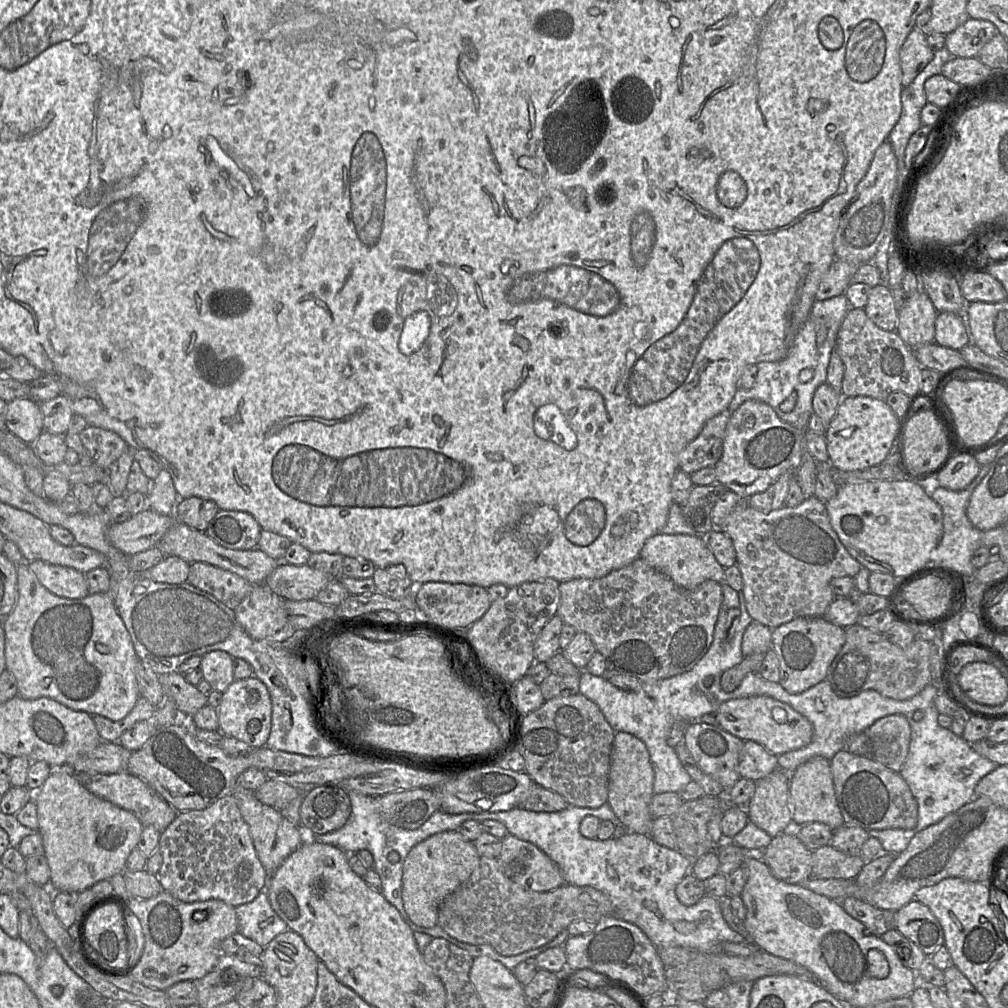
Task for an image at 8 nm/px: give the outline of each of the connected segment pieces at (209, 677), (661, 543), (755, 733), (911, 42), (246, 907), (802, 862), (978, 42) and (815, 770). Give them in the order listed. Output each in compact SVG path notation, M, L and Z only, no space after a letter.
M223 650L208 652L202 656L201 665L204 680L213 690L224 692L235 680L233 671L233 657Z
M658 533L646 540L640 552L640 557L648 565L659 570L669 577L676 585L684 589L694 589L706 580L713 580L718 583L725 581L725 569L718 563L707 543L706 536L686 534L663 534Z
M765 695L730 699L719 706L715 716L723 730L743 741L755 741L776 756L807 746L813 737L812 724L804 716L788 704Z
M914 27L908 34L900 50L902 86L909 86L914 78L932 60L934 52L928 45L927 35Z
M267 890L261 891L253 901L237 906L235 911L238 932L264 949L277 935L290 930L271 907Z
M782 832L759 856L777 879L800 884L812 878L812 853L797 836Z
M969 18L945 36L945 47L955 57L978 57L982 47L998 33L992 22Z
M814 757L801 764L791 774L789 792L791 816L795 823L805 825L811 822L821 822L833 831L844 825L844 819L835 797L829 760Z

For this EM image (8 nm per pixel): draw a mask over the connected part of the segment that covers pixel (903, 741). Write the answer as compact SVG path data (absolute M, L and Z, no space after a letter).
M885 716L874 722L865 734L871 746L871 757L899 773L908 755L911 737L906 716Z

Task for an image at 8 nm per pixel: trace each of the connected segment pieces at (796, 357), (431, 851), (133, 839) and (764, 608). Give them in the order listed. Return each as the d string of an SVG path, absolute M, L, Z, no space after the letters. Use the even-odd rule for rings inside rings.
M844 294L822 301L815 300L808 319L794 338L786 357L778 362L763 361L757 364L758 372L754 385L749 389L738 387L728 407L731 414L745 401L759 400L770 405L784 422L805 431L806 435L809 417L814 413L813 395L817 387L826 382L831 352L836 345L840 326L850 309L852 306ZM803 369L813 370L811 380L800 380ZM792 393L797 394L797 404L792 412L785 413L780 406Z
M457 830L434 834L415 845L404 861L402 876L402 901L410 920L420 927L436 926L439 905L471 876L479 861L473 842Z
M70 766L51 767L50 775L34 793L34 801L38 832L43 839L44 855L50 867L50 889L53 892L76 894L115 874L123 874L126 861L142 834L143 825L136 814L91 793L81 784Z
M815 496L805 498L797 506L783 506L768 513L756 510L745 503L744 507L731 512L718 529L726 533L733 542L749 615L754 621L770 629L799 617L823 617L835 599L830 586L831 580L844 576L855 577L862 566L850 555L832 528L826 503Z

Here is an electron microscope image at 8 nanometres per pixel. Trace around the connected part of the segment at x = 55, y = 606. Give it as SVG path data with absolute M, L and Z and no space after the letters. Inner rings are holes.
M23 561L17 565L18 600L14 610L3 620L5 632L5 661L6 669L16 678L18 695L24 699L36 699L40 697L51 698L70 709L84 711L88 714L104 716L112 721L119 721L126 717L135 706L140 697L138 682L136 679L136 665L138 658L129 632L121 619L114 602L114 596L110 589L106 593L89 594L79 599L67 599L54 595L40 584L36 576L29 568L29 562Z

